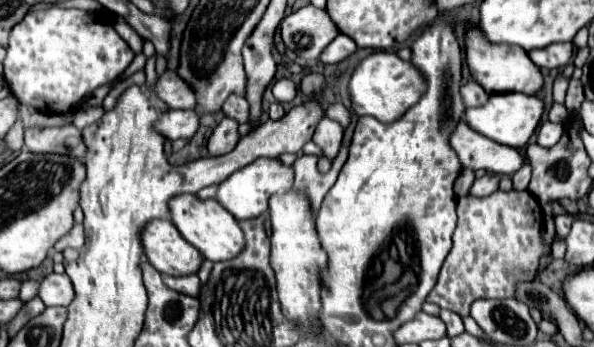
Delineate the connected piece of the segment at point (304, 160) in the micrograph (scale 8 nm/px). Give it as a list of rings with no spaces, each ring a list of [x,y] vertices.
[[[342,147],[338,157],[332,163],[332,169],[328,173],[324,173],[324,175],[318,173],[318,169],[316,169],[318,157],[314,157],[314,155],[300,155],[296,159],[296,163],[294,163],[294,171],[296,171],[294,185],[296,185],[296,189],[304,189],[308,193],[312,209],[318,211],[324,195],[336,183],[336,177],[340,173],[342,165],[346,163],[346,157],[348,157],[348,147]]]

